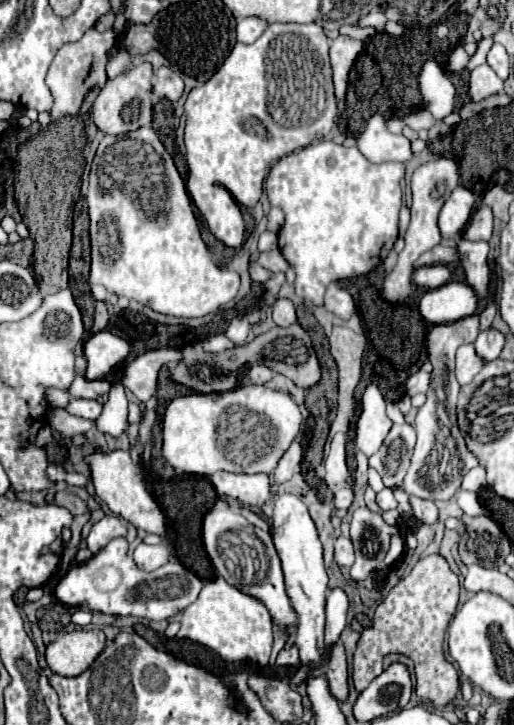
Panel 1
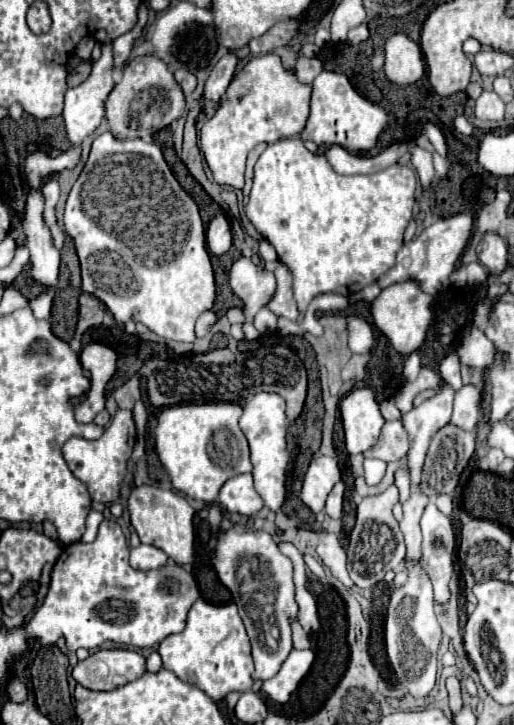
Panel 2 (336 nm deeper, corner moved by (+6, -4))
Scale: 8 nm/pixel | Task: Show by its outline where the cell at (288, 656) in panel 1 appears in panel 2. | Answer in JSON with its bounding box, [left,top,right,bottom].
[262,651,314,705]

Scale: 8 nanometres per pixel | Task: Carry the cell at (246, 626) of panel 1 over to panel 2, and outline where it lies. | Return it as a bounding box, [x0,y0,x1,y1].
[158,599,254,703]

